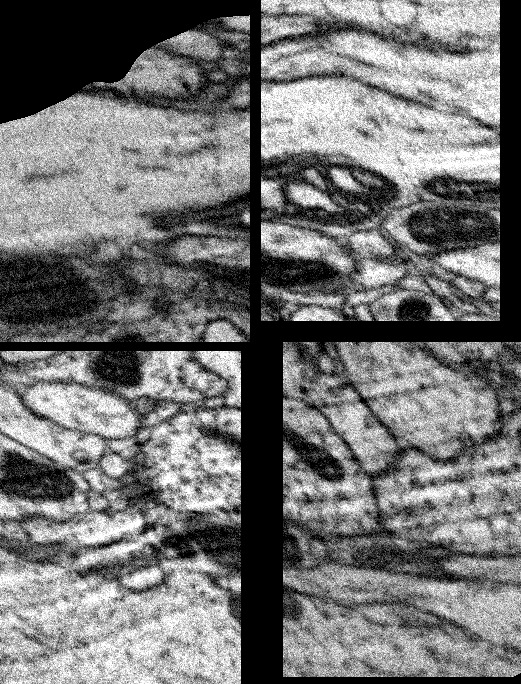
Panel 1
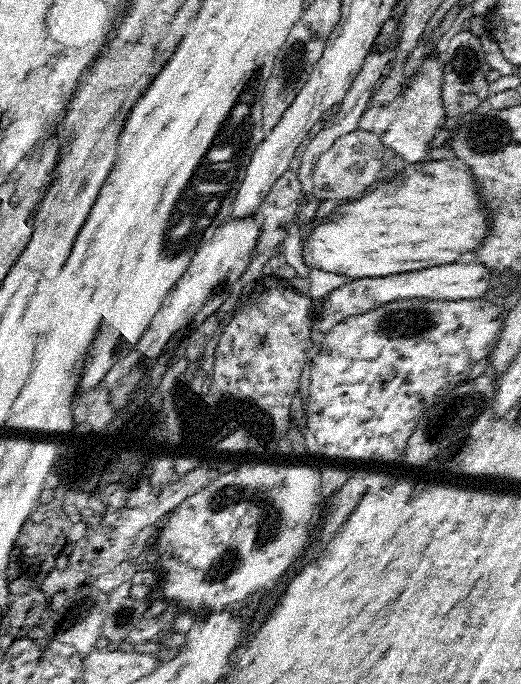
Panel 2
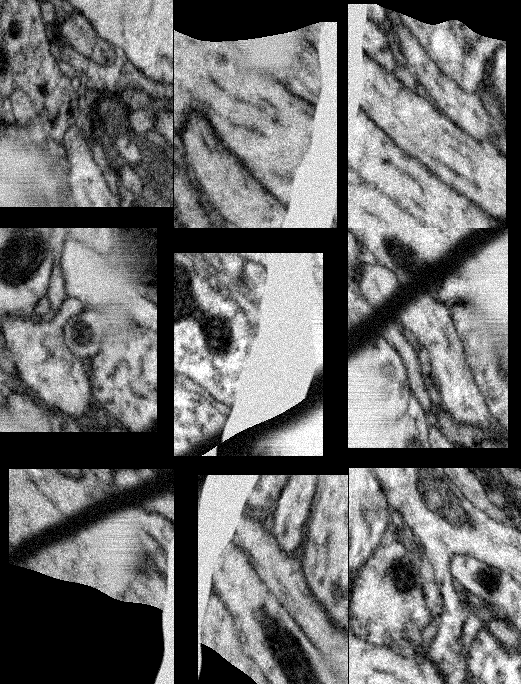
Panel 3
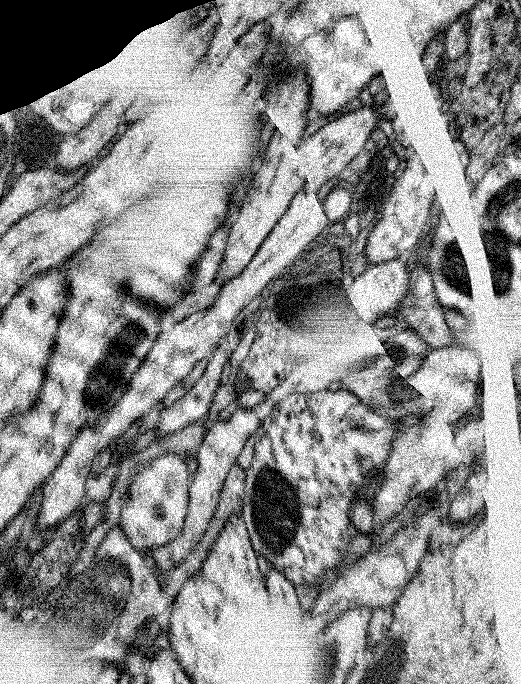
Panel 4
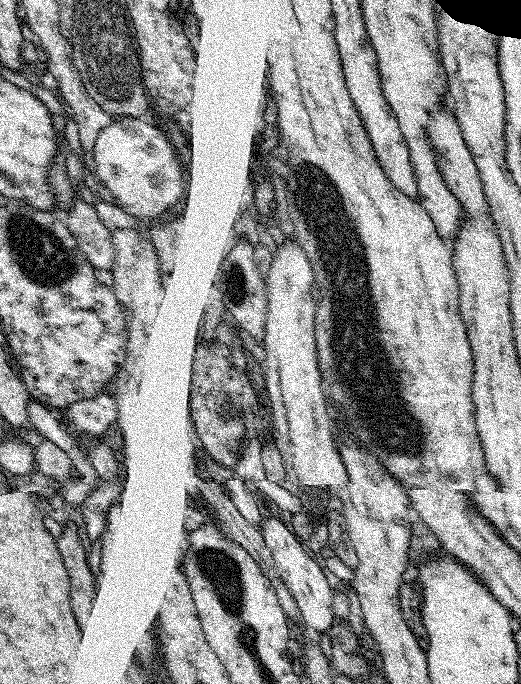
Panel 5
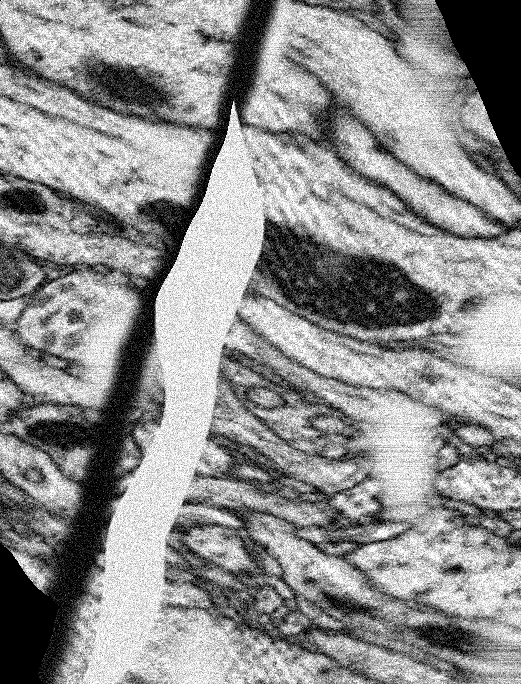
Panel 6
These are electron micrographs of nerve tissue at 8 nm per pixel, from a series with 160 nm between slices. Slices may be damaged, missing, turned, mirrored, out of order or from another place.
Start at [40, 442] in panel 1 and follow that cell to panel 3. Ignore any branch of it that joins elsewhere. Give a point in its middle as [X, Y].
[88, 277]

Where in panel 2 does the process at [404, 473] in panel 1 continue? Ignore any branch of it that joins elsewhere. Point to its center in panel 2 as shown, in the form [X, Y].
[512, 157]

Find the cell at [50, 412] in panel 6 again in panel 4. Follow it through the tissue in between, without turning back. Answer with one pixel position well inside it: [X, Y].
[292, 505]

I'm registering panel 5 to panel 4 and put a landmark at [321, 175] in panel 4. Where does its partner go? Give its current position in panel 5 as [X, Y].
[372, 516]

